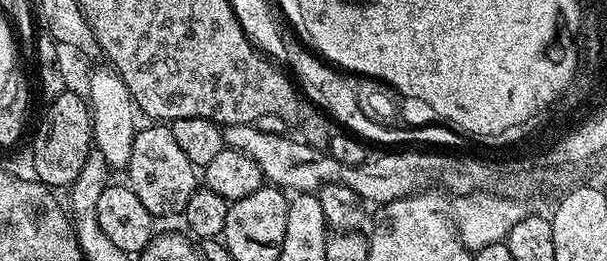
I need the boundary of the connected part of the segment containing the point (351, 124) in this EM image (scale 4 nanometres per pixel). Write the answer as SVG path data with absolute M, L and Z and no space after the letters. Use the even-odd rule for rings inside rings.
M293 56L290 61L290 66L292 65L293 69L291 69L291 72L298 78L298 85L302 90L303 96L311 104L323 109L337 126L343 127L349 134L355 135L357 138L363 139L368 143L377 141L378 144L384 145L380 147L403 146L404 144L400 137L424 137L420 144L421 146L436 147L433 145L445 145L448 148L445 150L459 150L456 148L460 145L461 134L452 127L449 128L447 133L444 133L446 128L449 127L448 125L437 125L433 123L419 127L393 127L391 125L379 125L372 119L366 118L359 107L357 101L358 89L351 76L345 75L337 66L331 63L319 63L320 65L315 65L308 57L295 57ZM298 76L300 76L300 81ZM351 80L353 81L353 85Z

